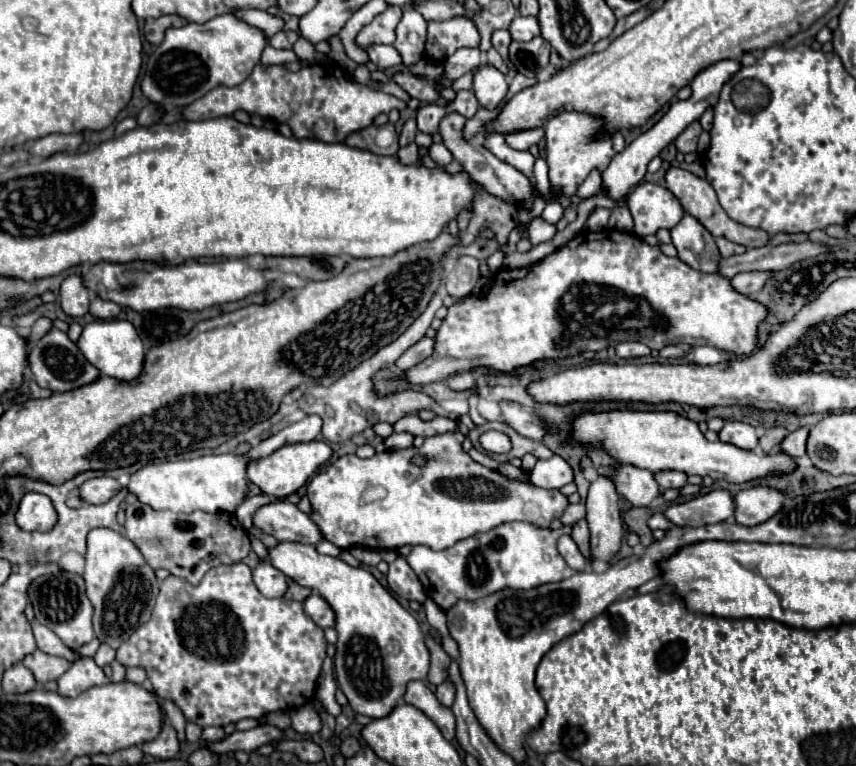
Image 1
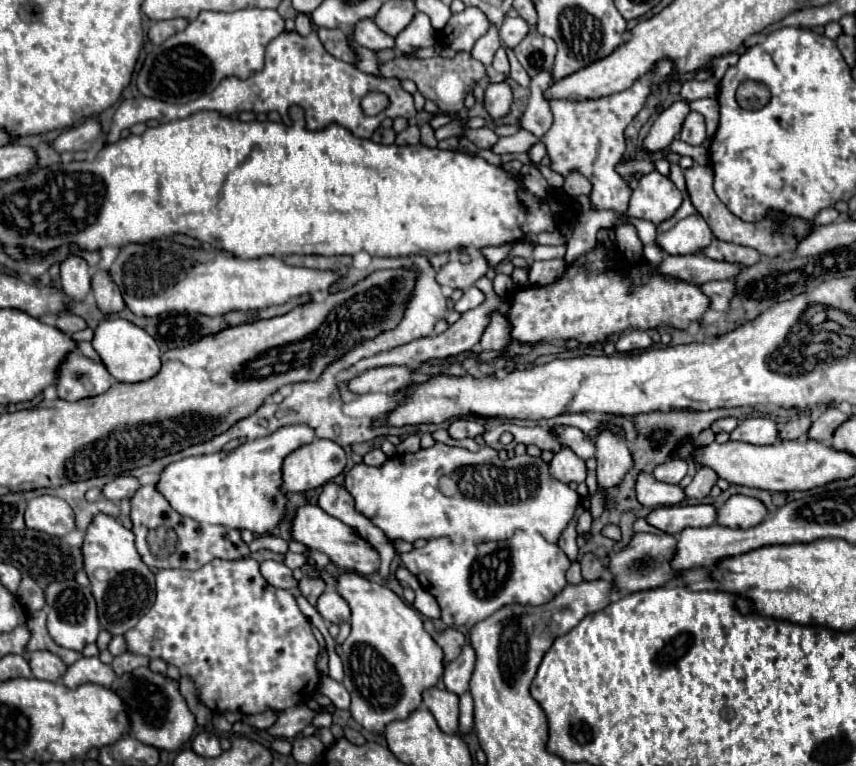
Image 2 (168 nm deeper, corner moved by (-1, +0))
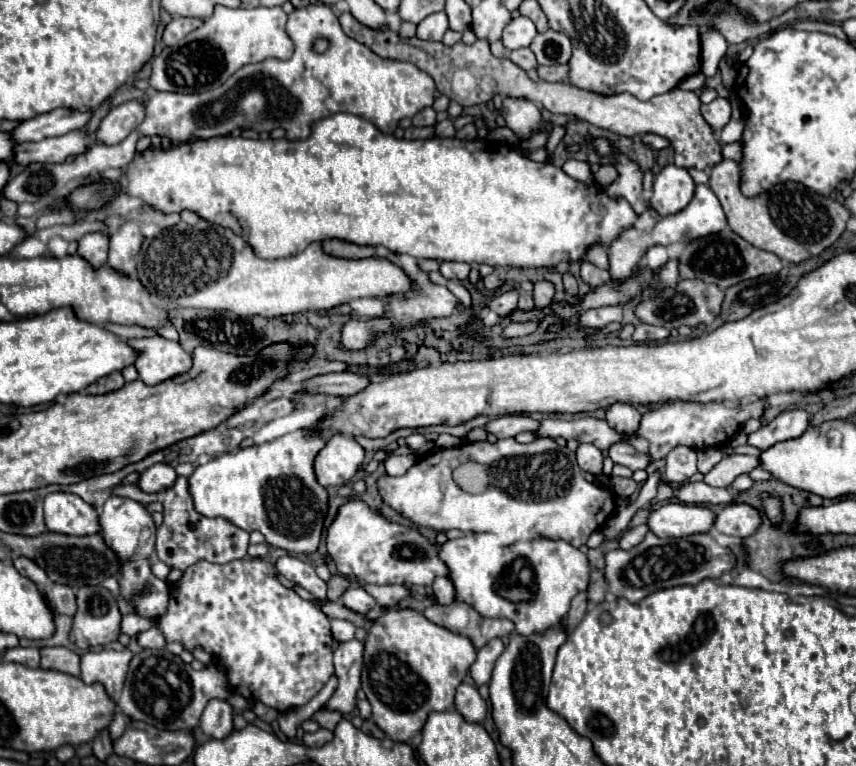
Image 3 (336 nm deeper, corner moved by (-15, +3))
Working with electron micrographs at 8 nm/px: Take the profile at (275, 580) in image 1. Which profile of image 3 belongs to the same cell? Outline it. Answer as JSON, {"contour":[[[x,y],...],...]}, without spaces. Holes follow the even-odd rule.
{"contour":[[[281,556],[277,562],[275,562],[275,568],[279,574],[283,574],[287,580],[291,580],[293,584],[309,590],[315,598],[319,600],[325,600],[325,592],[327,592],[327,586],[325,582],[315,574],[315,568],[307,562],[301,562],[299,558],[295,556]]]}

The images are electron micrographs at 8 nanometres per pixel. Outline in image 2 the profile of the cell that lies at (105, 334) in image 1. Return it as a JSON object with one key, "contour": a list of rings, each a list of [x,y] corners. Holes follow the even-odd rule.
{"contour":[[[105,319],[105,321],[101,321],[95,329],[91,345],[97,351],[97,355],[101,357],[101,363],[107,367],[107,371],[117,381],[139,383],[139,381],[151,379],[161,369],[161,359],[159,359],[161,351],[157,347],[155,339],[127,319]]]}

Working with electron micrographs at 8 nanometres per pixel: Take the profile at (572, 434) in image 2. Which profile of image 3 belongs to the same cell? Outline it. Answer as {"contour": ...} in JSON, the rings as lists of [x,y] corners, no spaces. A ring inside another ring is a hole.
{"contour":[[[617,442],[609,448],[609,456],[615,464],[623,464],[631,470],[639,470],[639,468],[647,468],[651,464],[651,456],[649,454],[643,454],[643,452],[637,452],[633,446],[629,444],[623,444],[623,442]]]}

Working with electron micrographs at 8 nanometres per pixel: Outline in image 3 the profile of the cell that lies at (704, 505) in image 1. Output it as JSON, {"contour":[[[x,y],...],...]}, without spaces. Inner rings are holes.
{"contour":[[[681,502],[663,504],[651,510],[647,518],[647,526],[655,536],[663,538],[679,538],[691,536],[699,532],[707,532],[715,522],[715,514],[703,506],[687,506]]]}

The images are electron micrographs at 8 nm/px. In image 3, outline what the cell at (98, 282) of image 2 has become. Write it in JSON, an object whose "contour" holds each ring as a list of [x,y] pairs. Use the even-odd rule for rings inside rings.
{"contour":[[[125,222],[113,236],[109,242],[109,260],[107,264],[123,274],[133,276],[137,272],[135,268],[135,258],[137,252],[143,244],[145,236],[141,234],[139,224],[135,222]]]}

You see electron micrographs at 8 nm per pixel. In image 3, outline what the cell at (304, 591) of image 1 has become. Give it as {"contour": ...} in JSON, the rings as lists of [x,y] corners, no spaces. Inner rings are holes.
{"contour":[[[333,576],[329,582],[327,582],[327,598],[333,600],[333,602],[339,602],[343,592],[351,586],[351,580],[345,578],[345,576]]]}

